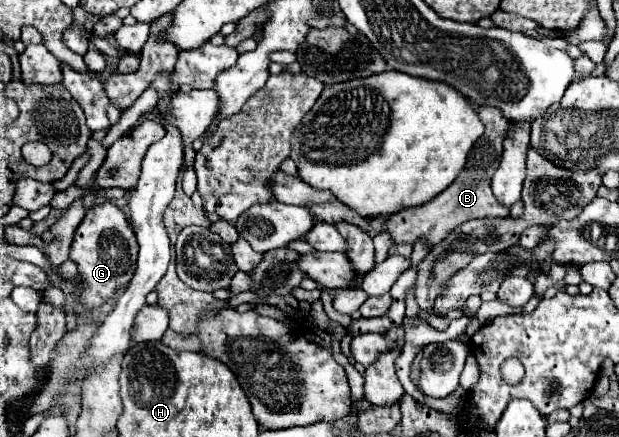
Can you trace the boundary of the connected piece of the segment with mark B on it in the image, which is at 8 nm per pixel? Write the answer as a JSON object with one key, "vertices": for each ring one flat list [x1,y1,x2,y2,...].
{"vertices":[[479,107,479,117,481,117,481,123,485,125,485,133,469,151,465,169,457,175,457,179,429,203,411,207,411,209,403,209,399,213,393,213,387,219,383,231,389,233,389,237,395,245,399,245,399,243,413,245,419,239,419,241,427,243,429,247,435,247,443,239,447,239,447,235,455,227,459,227,465,221,481,219,481,217,509,217,509,209,505,209,491,193,491,175,497,169,499,155,503,151,503,139,507,135,511,121,507,121,503,117,503,113,495,107]]}

